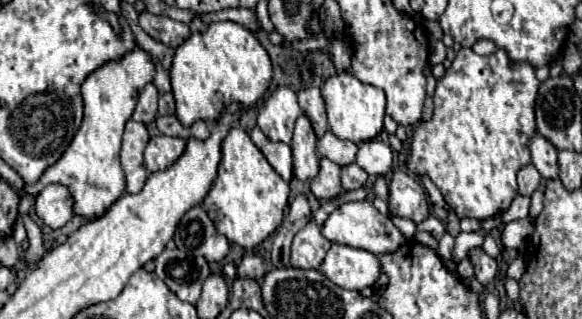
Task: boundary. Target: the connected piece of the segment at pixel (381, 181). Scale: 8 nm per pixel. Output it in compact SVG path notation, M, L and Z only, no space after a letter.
M380 175L380 177L376 177L374 183L372 183L372 191L374 191L376 197L386 199L386 197L388 197L388 175Z

